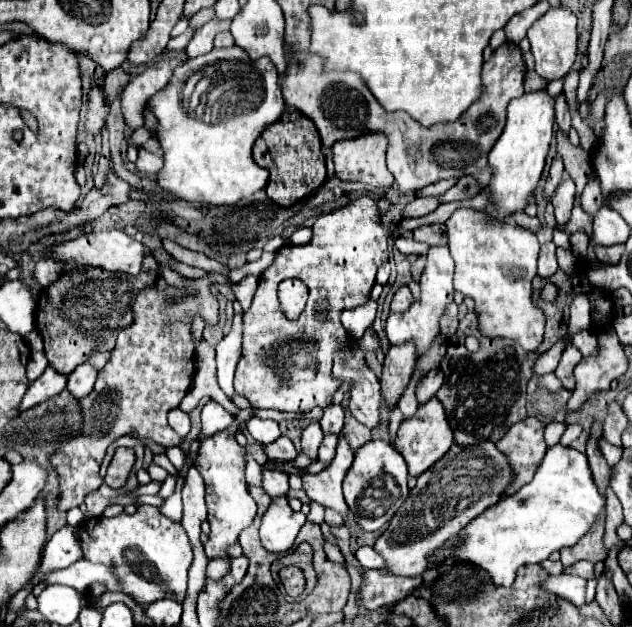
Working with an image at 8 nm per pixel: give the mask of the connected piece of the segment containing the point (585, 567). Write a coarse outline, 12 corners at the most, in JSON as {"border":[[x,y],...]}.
{"border":[[582,560],[564,568],[564,574],[594,578],[594,564]]}

